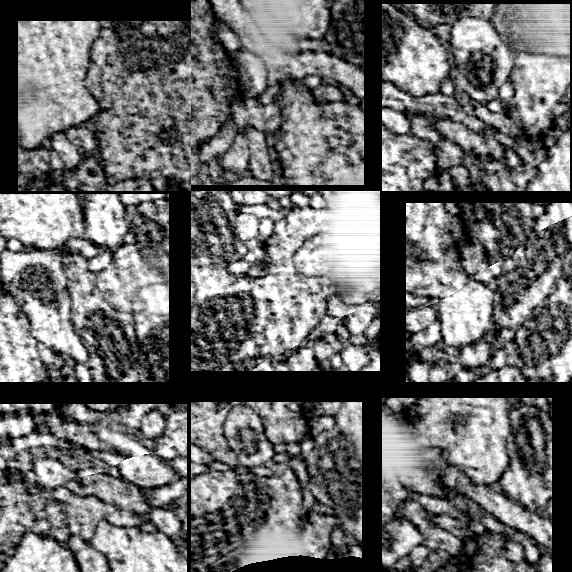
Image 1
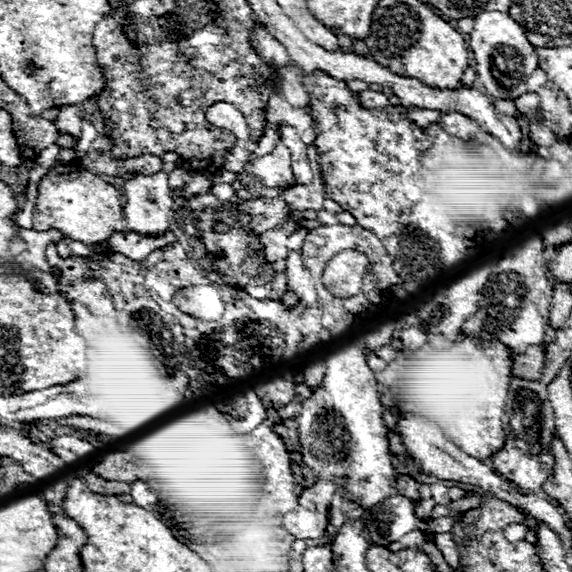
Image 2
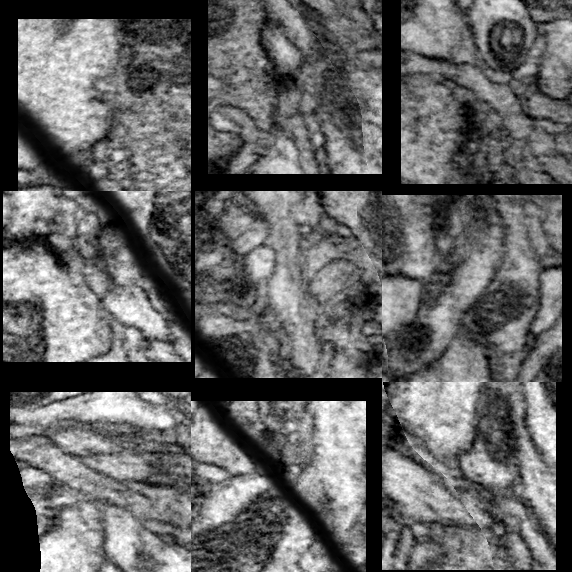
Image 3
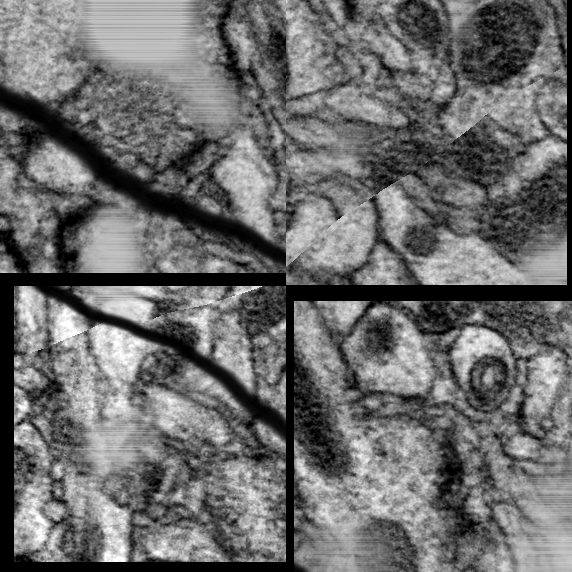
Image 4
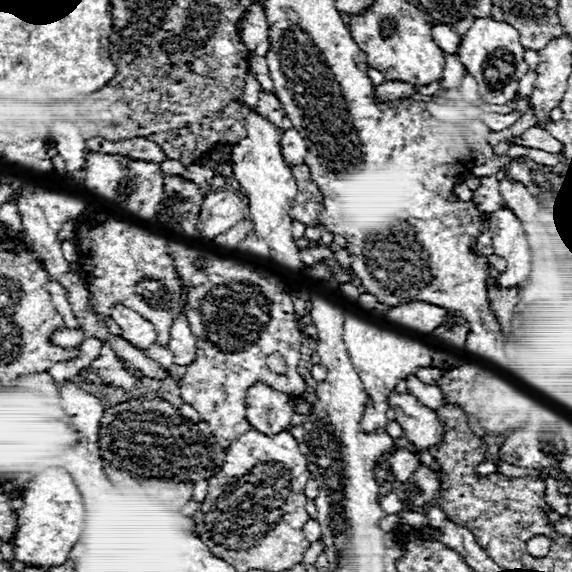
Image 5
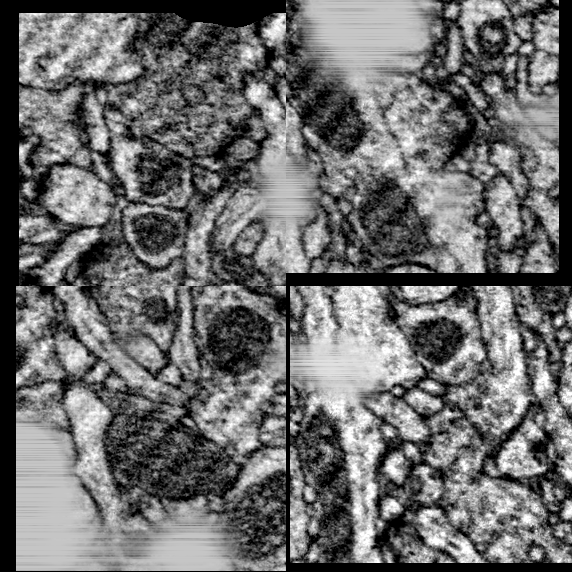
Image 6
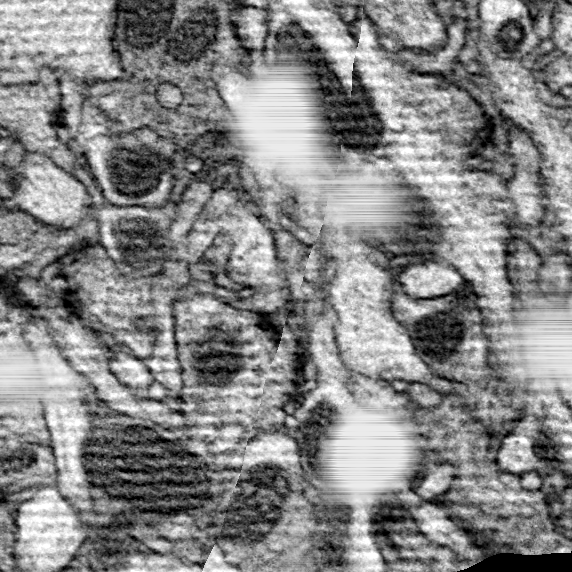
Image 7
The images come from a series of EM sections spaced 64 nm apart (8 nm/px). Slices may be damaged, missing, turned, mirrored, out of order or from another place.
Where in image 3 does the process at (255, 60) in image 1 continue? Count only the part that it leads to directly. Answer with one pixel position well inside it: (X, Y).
(308, 106)

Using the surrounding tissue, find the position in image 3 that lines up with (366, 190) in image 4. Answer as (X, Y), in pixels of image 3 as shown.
(129, 492)

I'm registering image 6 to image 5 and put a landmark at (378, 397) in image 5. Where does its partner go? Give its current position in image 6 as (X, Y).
(374, 405)

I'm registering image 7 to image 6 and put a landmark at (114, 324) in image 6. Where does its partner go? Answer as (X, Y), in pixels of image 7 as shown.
(95, 339)

